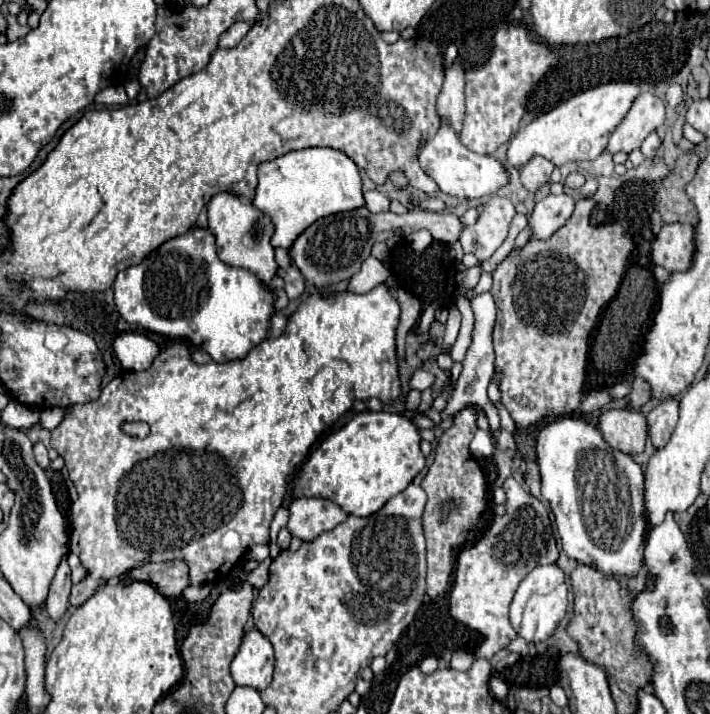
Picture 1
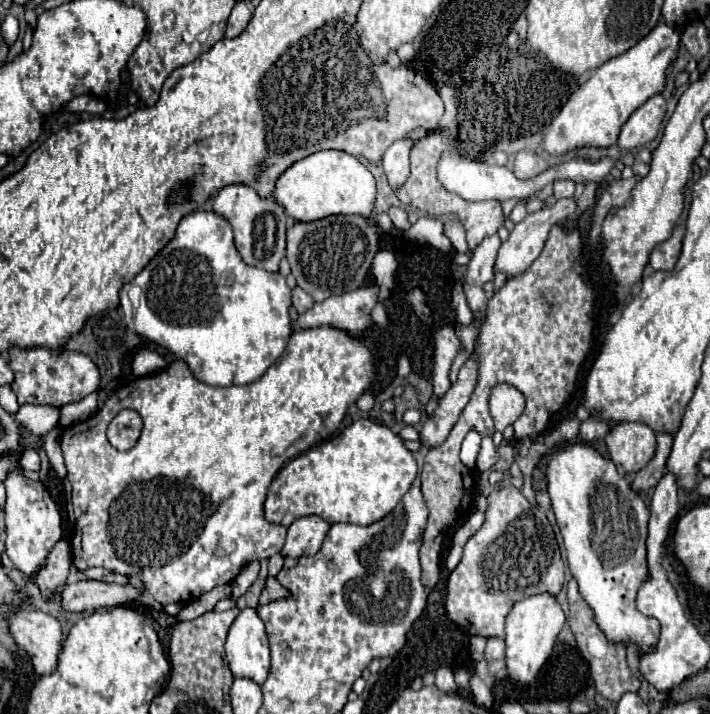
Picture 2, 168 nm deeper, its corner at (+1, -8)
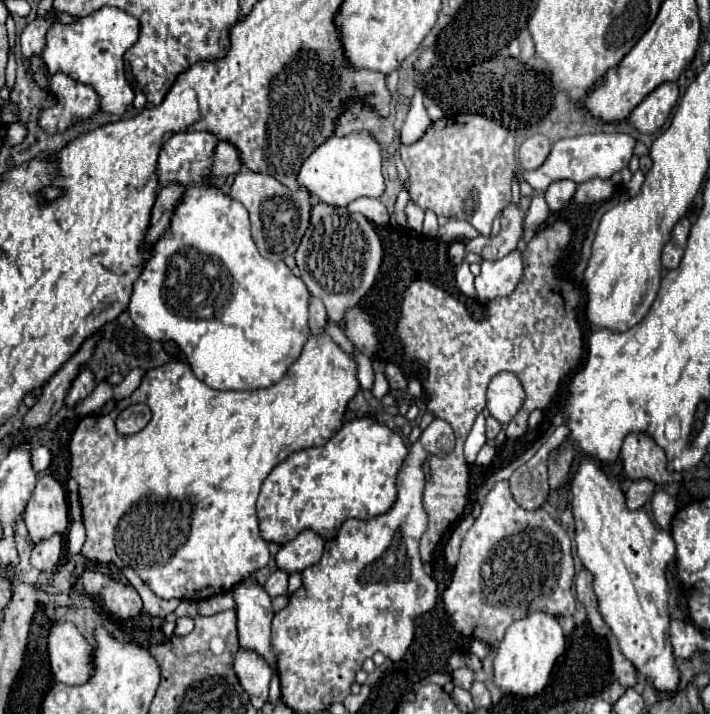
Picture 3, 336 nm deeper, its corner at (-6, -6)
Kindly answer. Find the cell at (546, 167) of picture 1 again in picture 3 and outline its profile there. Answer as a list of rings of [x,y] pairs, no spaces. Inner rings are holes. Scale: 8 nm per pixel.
[[[531,135],[527,137],[519,151],[517,151],[517,159],[519,159],[519,165],[525,169],[525,171],[533,171],[537,169],[539,165],[543,165],[543,161],[547,159],[547,153],[551,151],[551,143],[545,135]]]

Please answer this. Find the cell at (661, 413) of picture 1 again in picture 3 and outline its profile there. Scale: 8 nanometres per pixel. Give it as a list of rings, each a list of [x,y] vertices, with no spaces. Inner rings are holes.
[[[641,479],[641,481],[633,481],[631,487],[627,489],[625,493],[625,501],[627,501],[627,509],[639,509],[643,507],[651,495],[653,495],[653,489],[655,489],[655,483],[649,481],[649,479]]]

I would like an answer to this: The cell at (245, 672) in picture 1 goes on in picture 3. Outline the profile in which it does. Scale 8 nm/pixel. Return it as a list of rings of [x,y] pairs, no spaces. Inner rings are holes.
[[[253,577],[239,581],[231,591],[235,599],[239,645],[257,651],[271,667],[275,667],[275,655],[271,651],[271,597]]]

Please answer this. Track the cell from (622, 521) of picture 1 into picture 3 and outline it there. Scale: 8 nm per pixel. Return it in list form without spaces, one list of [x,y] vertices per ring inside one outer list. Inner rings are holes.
[[[587,457],[579,463],[571,479],[571,491],[577,555],[595,575],[601,615],[635,669],[651,681],[657,693],[673,697],[679,687],[679,669],[669,641],[665,567],[675,559],[675,541],[667,531],[655,531],[645,509],[627,509],[619,481],[609,477],[595,459]]]

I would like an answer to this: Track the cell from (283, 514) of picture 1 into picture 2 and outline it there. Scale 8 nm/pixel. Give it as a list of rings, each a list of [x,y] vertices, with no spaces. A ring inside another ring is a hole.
[[[369,418],[358,419],[340,435],[308,449],[278,471],[268,489],[264,515],[270,523],[284,527],[302,515],[318,515],[328,523],[372,525],[398,505],[416,473],[416,459],[400,435]]]

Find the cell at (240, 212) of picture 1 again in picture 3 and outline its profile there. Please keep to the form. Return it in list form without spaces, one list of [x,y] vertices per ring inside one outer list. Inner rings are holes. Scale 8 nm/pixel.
[[[243,169],[235,175],[235,183],[231,187],[231,197],[241,201],[249,209],[253,241],[259,253],[271,261],[283,261],[287,255],[293,255],[301,243],[303,233],[309,227],[313,197],[307,189],[287,189],[281,181],[265,173],[251,173]]]

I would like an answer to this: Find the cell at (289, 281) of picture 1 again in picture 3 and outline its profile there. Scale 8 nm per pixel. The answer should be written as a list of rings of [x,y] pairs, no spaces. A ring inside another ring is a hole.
[[[311,297],[311,305],[309,305],[309,327],[311,327],[311,333],[313,335],[325,333],[327,321],[329,321],[329,317],[327,317],[325,305],[317,297]]]

